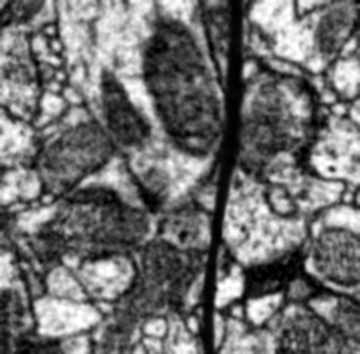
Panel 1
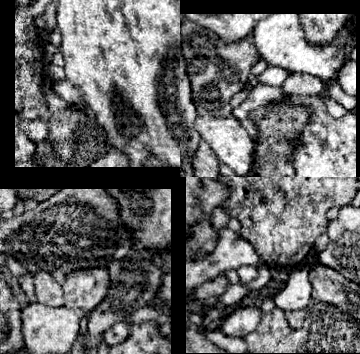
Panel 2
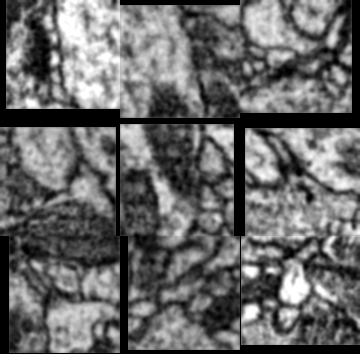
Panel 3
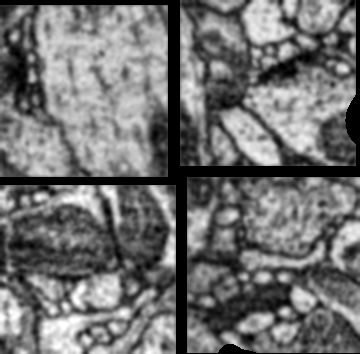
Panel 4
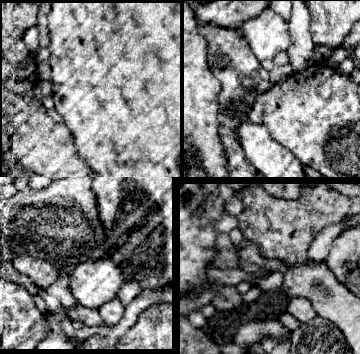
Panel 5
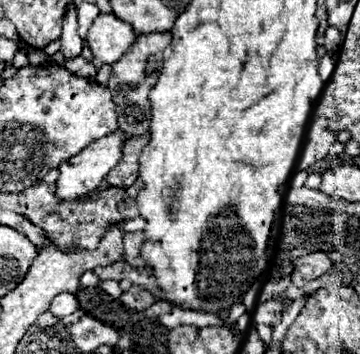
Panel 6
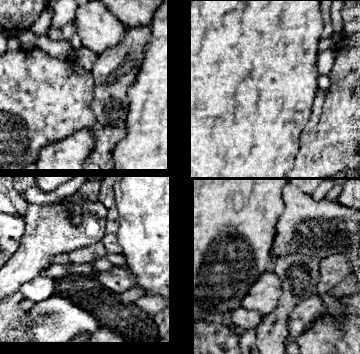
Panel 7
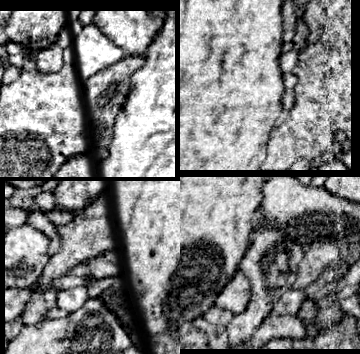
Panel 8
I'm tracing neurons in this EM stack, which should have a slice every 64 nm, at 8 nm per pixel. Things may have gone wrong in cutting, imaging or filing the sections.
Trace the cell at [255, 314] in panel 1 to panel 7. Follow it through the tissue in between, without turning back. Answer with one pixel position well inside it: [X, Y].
[37, 290]

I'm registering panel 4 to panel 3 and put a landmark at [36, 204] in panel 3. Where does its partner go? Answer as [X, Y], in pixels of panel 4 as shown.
[38, 202]

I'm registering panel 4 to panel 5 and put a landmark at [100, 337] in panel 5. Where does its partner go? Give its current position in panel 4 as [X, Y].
[104, 350]

